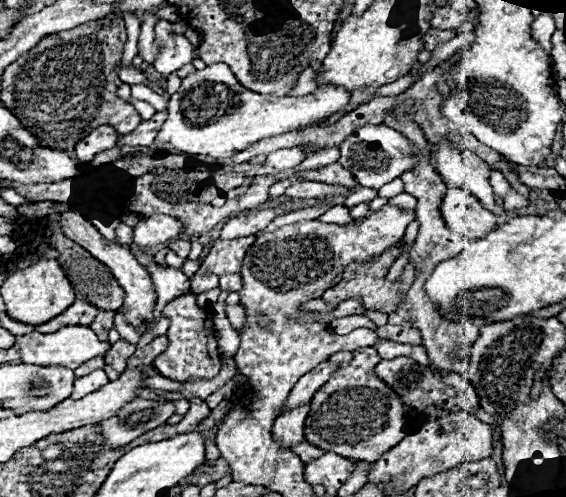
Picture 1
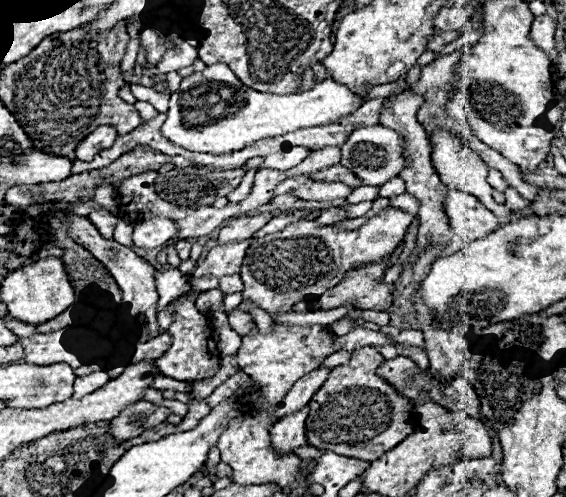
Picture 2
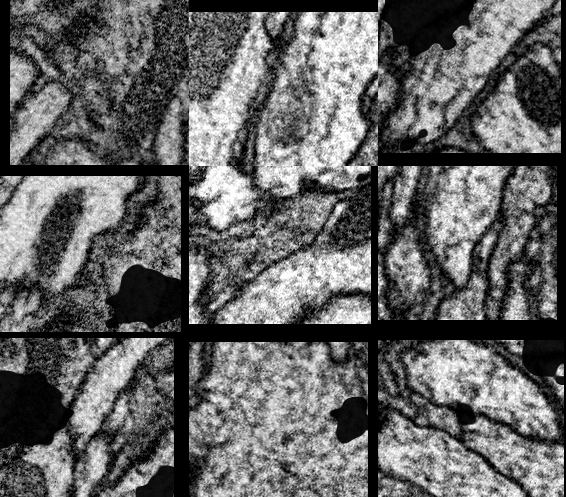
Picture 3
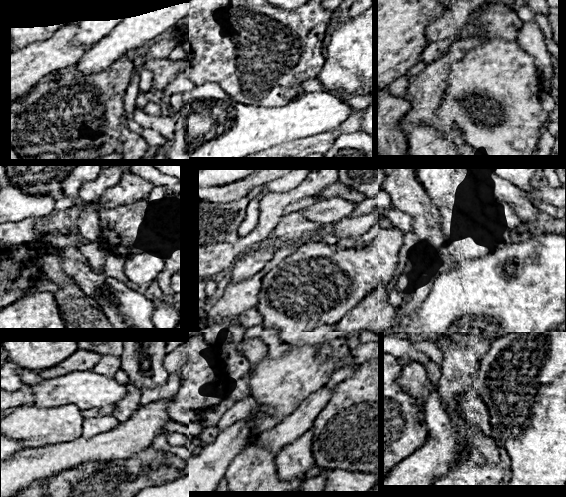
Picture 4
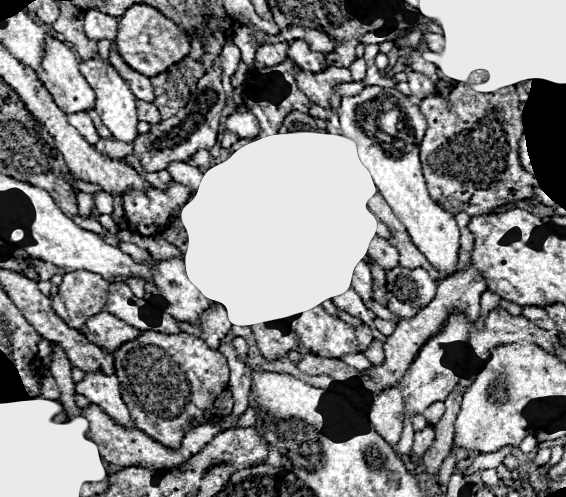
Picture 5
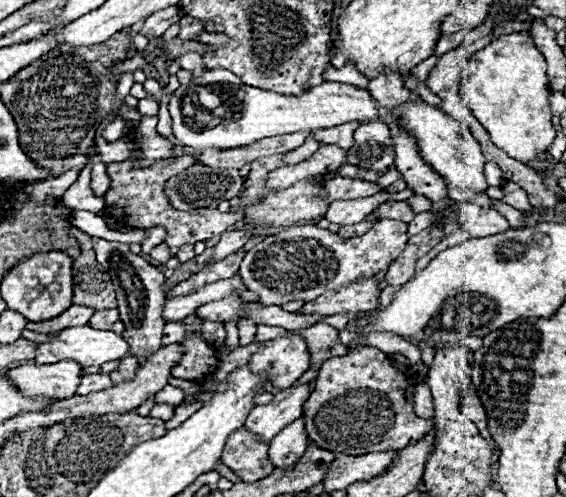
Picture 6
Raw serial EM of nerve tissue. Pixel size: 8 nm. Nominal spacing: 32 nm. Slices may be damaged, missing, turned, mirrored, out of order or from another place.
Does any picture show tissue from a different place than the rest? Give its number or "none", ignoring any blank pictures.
3

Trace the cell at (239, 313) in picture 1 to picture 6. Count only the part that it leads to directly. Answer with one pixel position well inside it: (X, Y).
(247, 329)

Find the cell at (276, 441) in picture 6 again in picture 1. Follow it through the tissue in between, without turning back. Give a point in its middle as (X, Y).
(288, 431)

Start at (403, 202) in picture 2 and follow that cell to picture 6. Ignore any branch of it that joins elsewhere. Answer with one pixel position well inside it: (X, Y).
(418, 204)

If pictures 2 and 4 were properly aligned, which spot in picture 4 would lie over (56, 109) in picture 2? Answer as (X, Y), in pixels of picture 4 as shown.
(58, 143)

